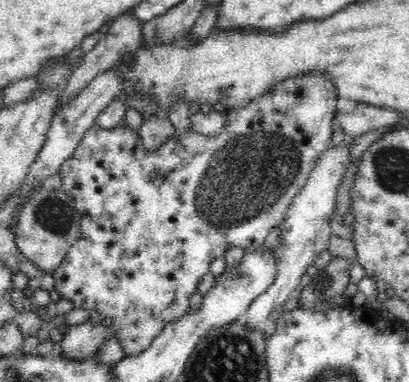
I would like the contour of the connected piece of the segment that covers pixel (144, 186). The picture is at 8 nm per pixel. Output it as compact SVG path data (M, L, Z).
M313 71L308 75L299 75L277 83L263 96L248 102L244 107L239 107L225 112L228 120L225 132L217 136L204 136L191 129L191 132L183 136L173 136L156 151L143 151L142 139L138 130L126 127L121 121L115 128L103 129L99 123L95 123L89 132L85 132L83 140L73 151L73 154L61 165L60 177L62 178L61 190L65 191L75 203L75 208L81 213L80 237L69 248L63 264L53 270L56 297L64 297L77 308L85 310L98 310L102 318L112 320L116 328L118 346L123 348L125 357L138 356L152 344L157 336L161 335L165 324L179 320L190 310L189 296L198 292L197 284L201 282L205 274L209 274L209 266L217 257L224 256L227 248L235 247L245 250L257 250L264 246L269 232L284 221L286 210L293 202L299 191L305 186L311 171L320 159L320 156L331 146L333 137L333 120L337 112L337 89L333 87L333 79L327 75Z

